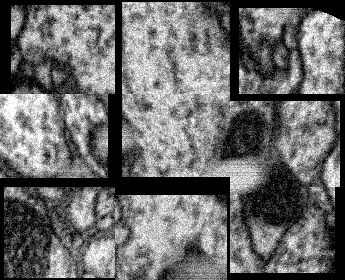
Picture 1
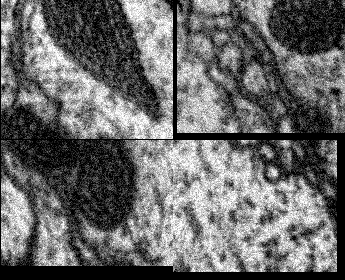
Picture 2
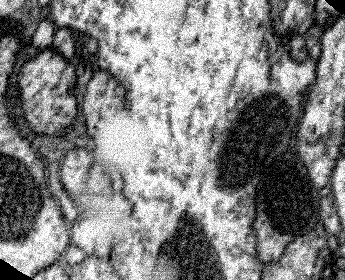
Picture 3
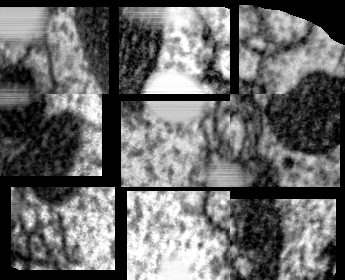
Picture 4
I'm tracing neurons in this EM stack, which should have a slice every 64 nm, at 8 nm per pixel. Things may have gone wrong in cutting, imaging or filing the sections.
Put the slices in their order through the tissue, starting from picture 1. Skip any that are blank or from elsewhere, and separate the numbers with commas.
1, 3, 4, 2

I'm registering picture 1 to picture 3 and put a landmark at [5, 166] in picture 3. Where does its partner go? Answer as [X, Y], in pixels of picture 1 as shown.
[15, 209]

